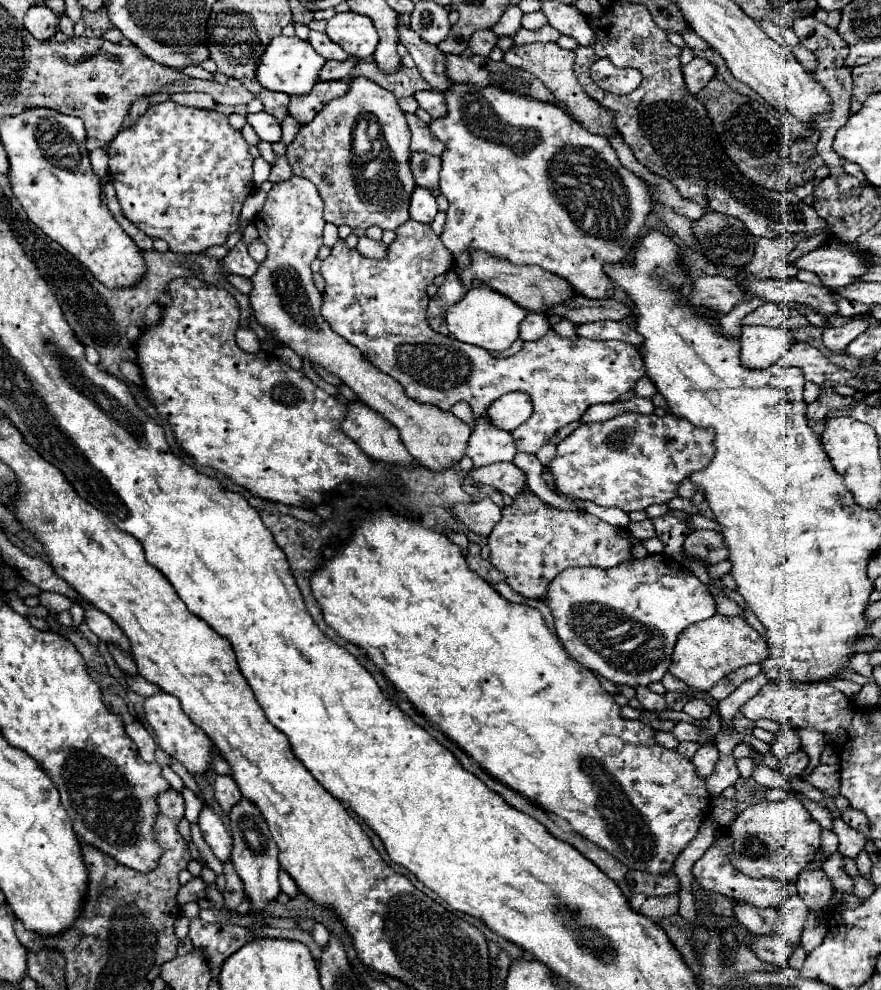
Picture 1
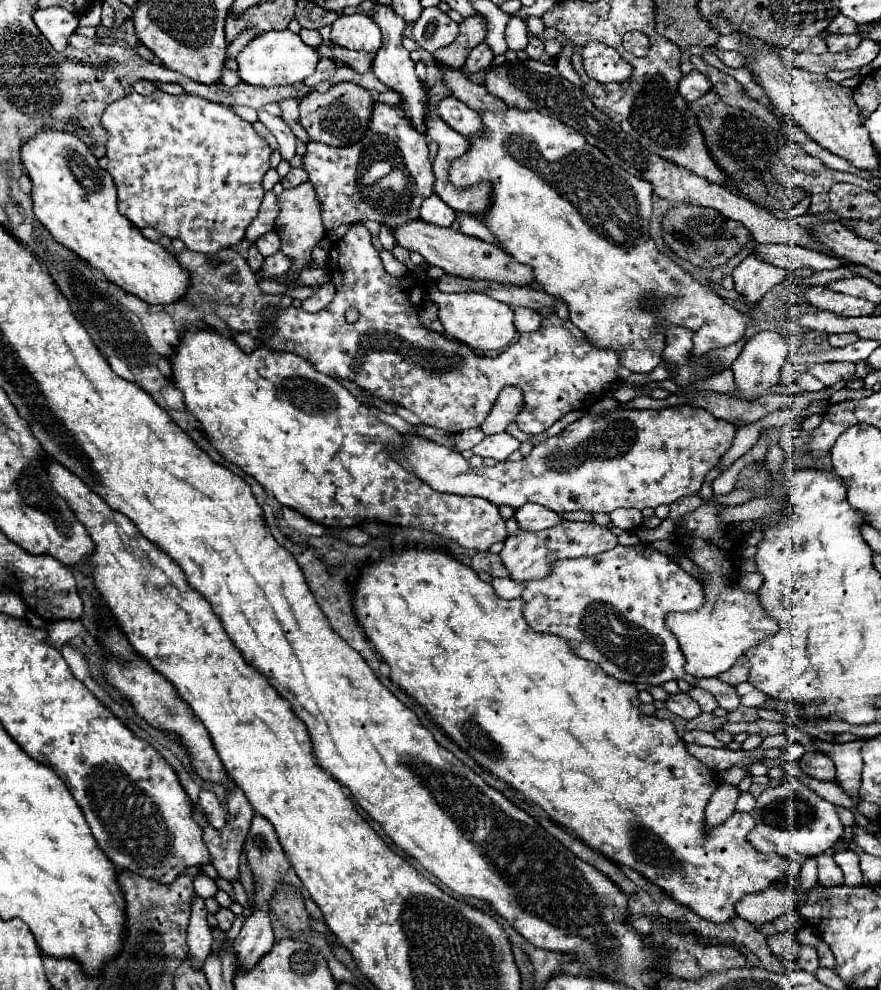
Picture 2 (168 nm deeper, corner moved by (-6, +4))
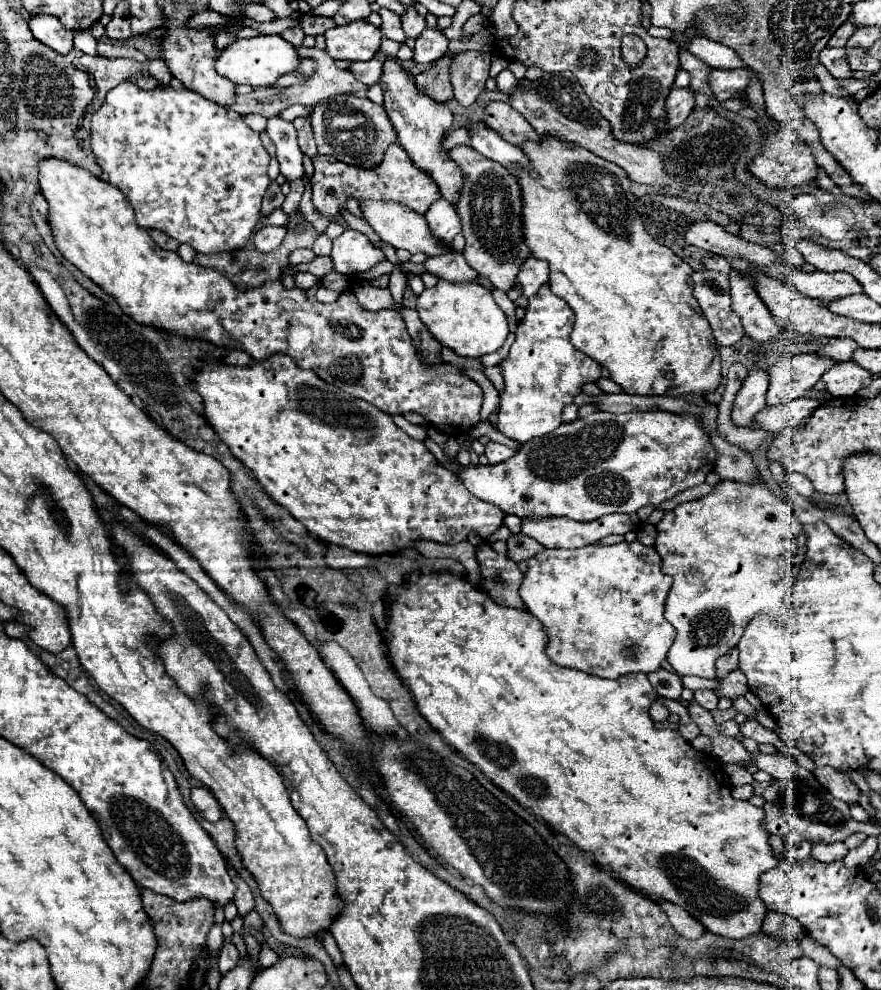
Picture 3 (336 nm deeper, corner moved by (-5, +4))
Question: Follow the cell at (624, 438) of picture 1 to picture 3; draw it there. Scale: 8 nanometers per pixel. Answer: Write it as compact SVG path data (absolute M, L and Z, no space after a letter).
M595 412L587 418L579 418L571 424L561 424L553 432L525 442L517 456L487 466L461 466L457 462L457 440L449 438L443 444L443 452L449 462L457 464L457 470L451 470L455 478L469 490L471 496L495 504L505 514L515 514L519 518L533 516L567 516L579 522L591 522L605 514L615 512L637 512L643 506L659 506L675 494L699 486L705 482L705 476L715 468L719 458L715 446L711 444L709 432L703 428L703 420L697 414L675 414L675 412L635 412L635 414L611 414Z

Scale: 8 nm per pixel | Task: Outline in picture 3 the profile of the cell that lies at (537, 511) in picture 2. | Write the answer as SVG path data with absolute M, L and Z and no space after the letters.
M611 514L611 516L603 516L603 518L591 522L578 522L566 517L535 518L535 520L523 518L521 532L535 538L545 548L579 548L579 546L592 545L593 542L597 542L609 534L637 532L639 526L641 526L641 522L639 522L637 514Z

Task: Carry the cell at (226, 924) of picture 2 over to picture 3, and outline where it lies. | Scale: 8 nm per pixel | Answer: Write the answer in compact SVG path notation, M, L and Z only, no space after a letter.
M225 940L219 950L219 972L225 974L229 968L233 968L233 964L237 964L237 960L239 960L239 950L235 948L233 942Z

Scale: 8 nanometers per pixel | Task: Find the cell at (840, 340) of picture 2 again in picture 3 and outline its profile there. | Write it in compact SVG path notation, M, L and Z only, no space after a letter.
M829 338L829 342L819 350L819 354L829 356L837 362L845 362L853 356L857 348L857 342L853 342L851 338Z

